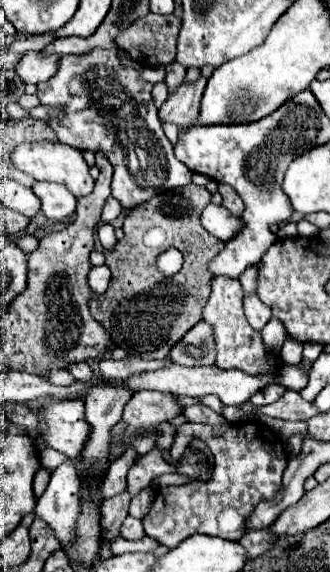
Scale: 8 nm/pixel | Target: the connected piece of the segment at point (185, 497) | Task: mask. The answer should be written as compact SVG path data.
M184 422L169 451L172 463L178 462L194 437L204 440L214 454L214 472L210 480L160 488L150 512L142 518L144 532L166 548L178 546L192 534L240 540L246 530L246 518L254 506L264 498L274 498L282 488L282 472L288 464L286 446L280 434L266 424L238 422L232 426L202 426Z

